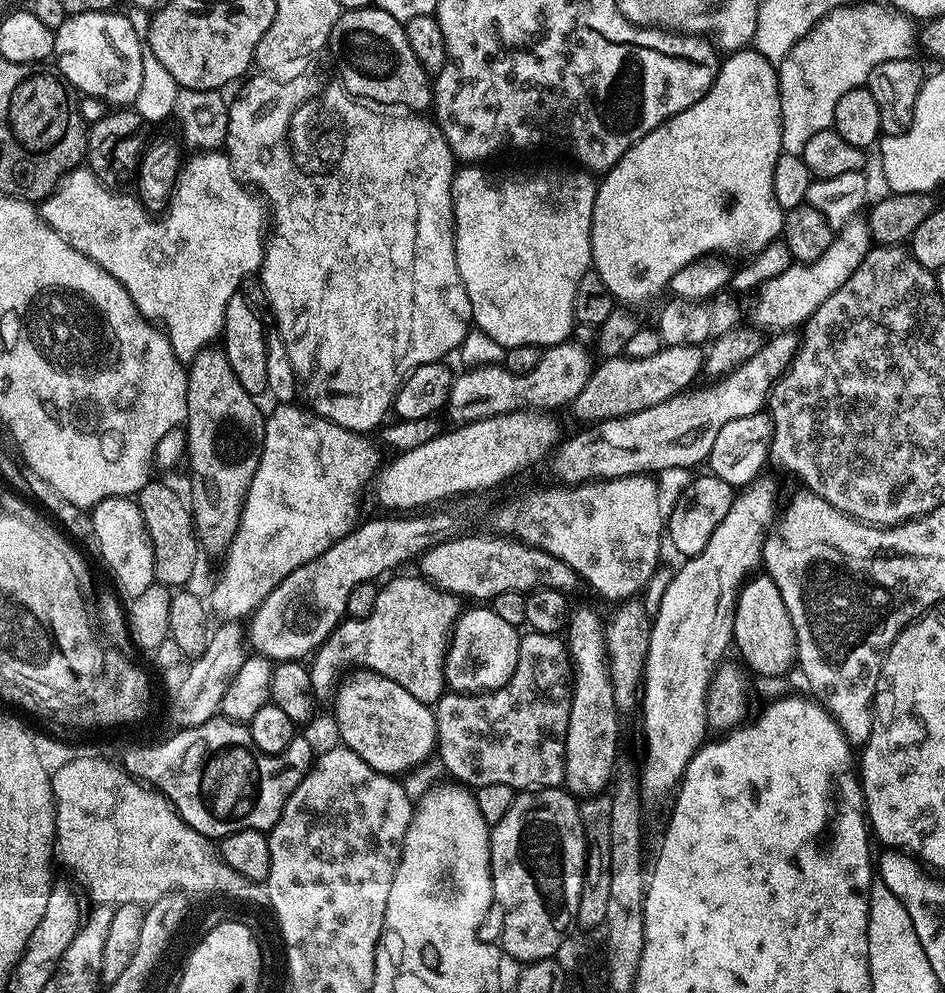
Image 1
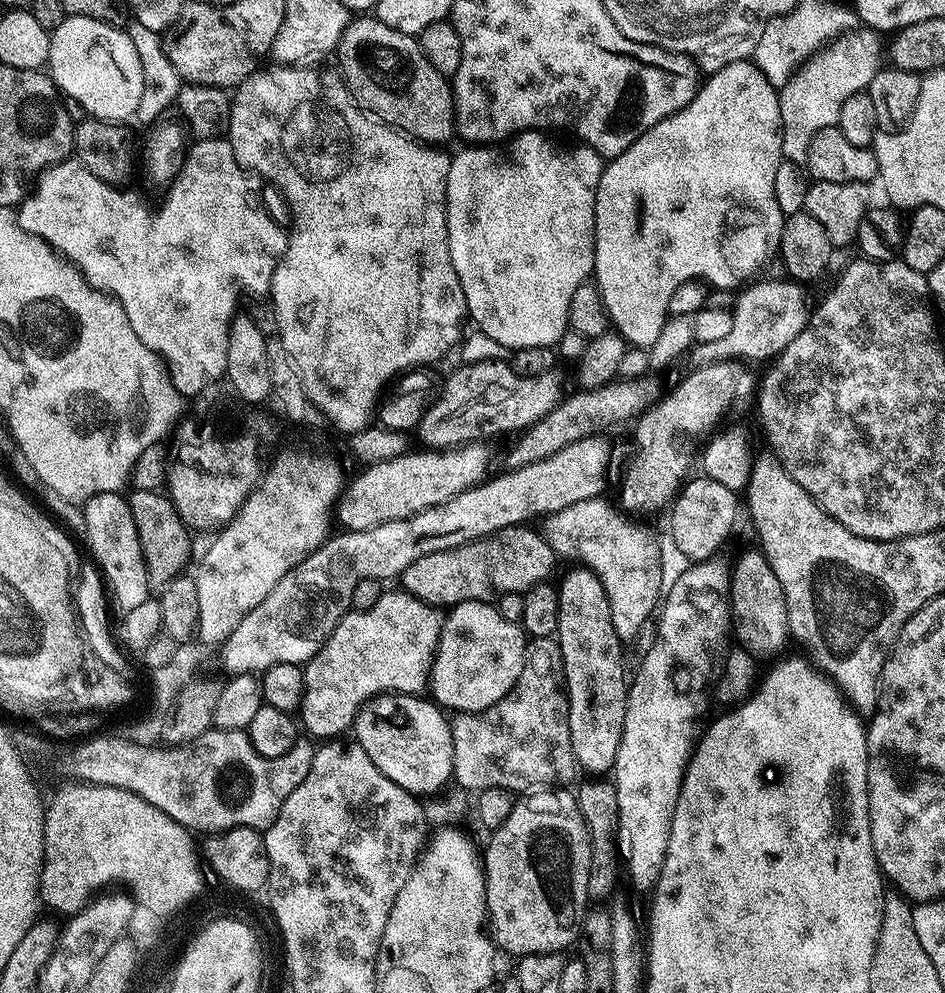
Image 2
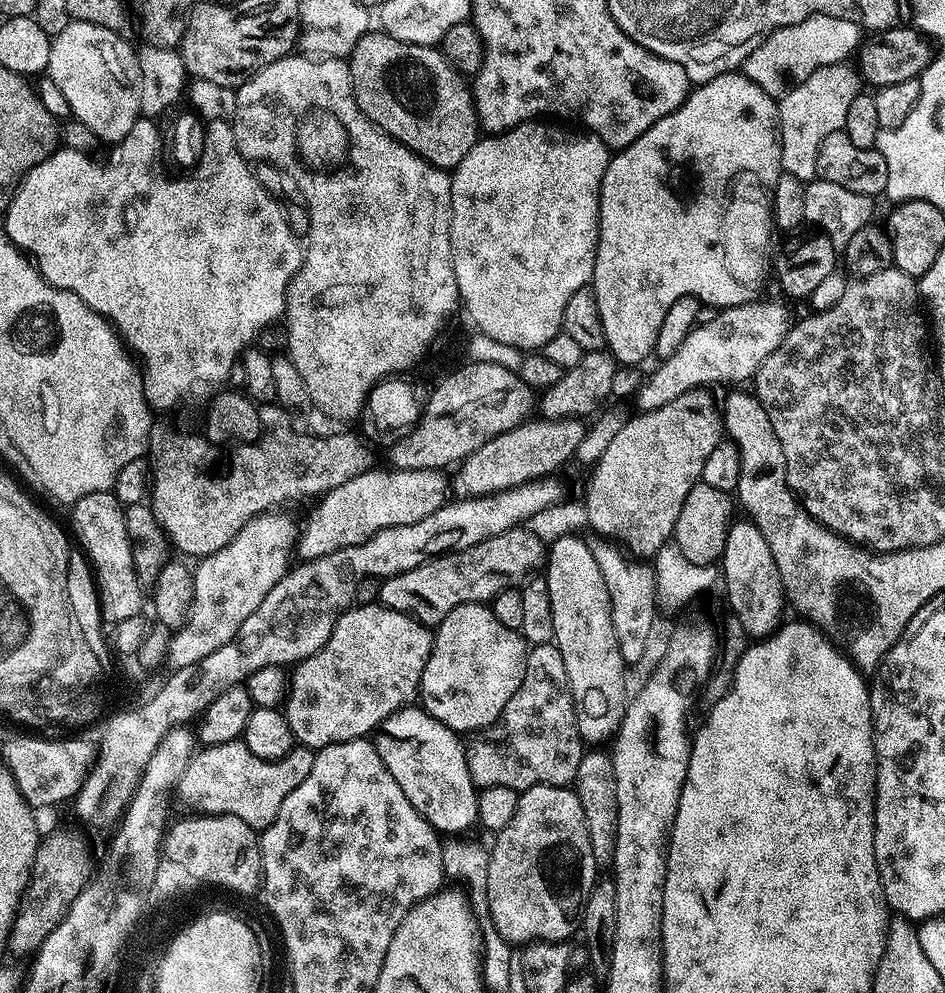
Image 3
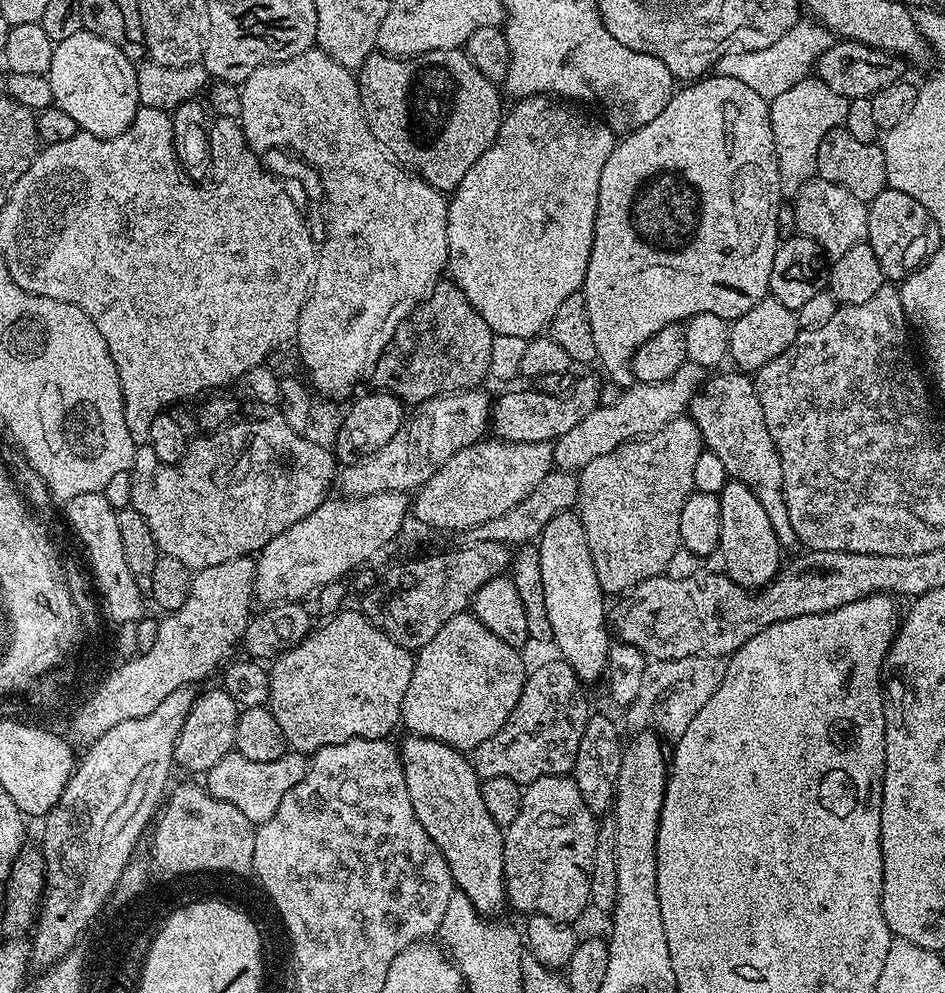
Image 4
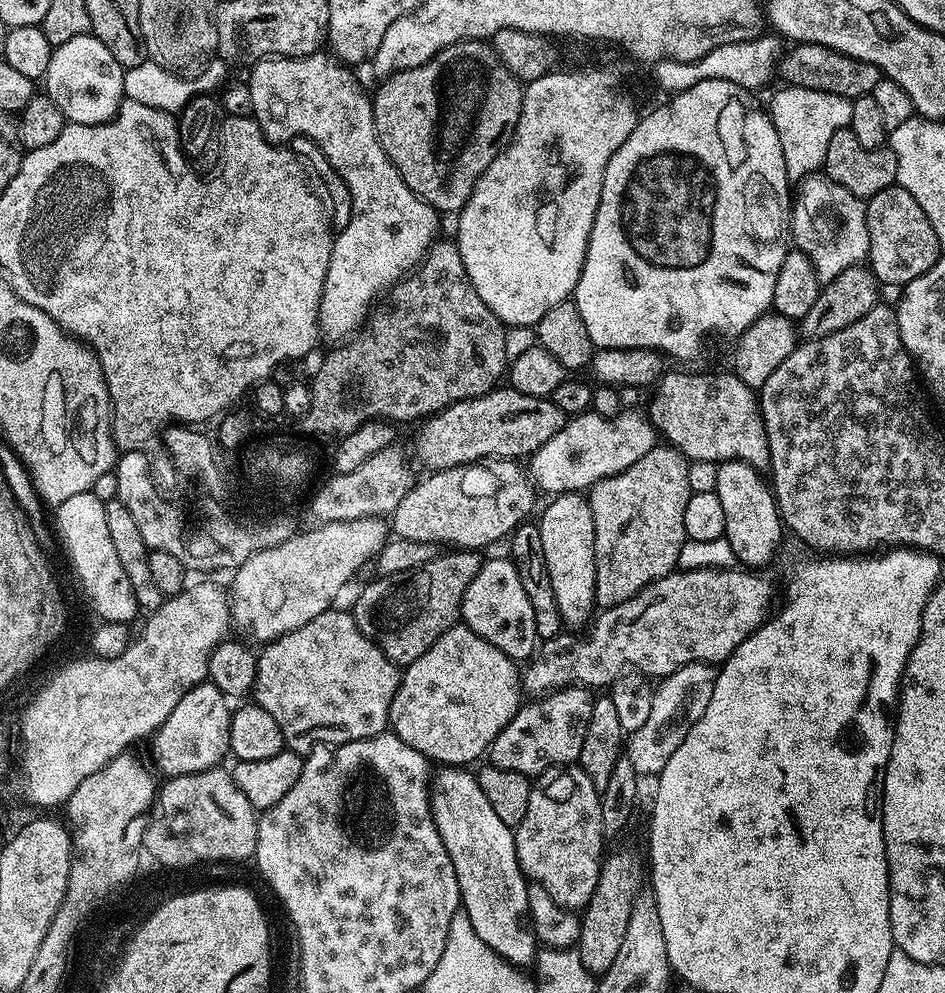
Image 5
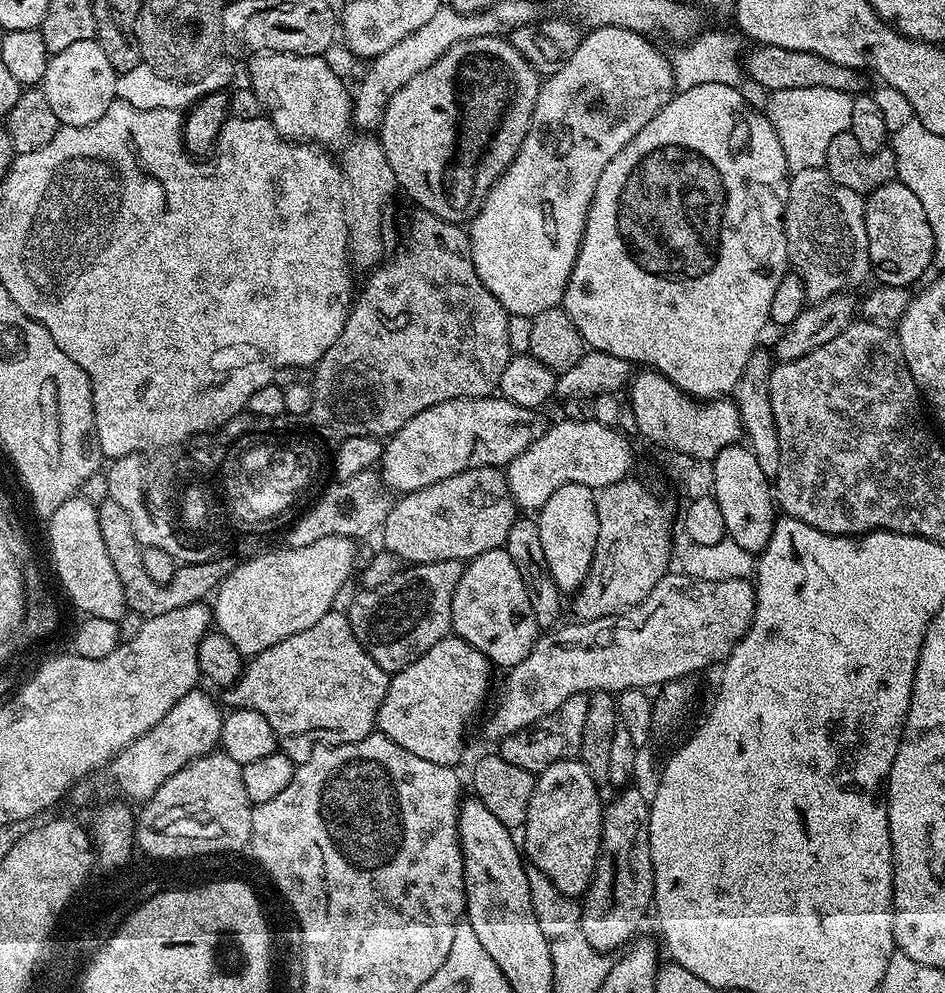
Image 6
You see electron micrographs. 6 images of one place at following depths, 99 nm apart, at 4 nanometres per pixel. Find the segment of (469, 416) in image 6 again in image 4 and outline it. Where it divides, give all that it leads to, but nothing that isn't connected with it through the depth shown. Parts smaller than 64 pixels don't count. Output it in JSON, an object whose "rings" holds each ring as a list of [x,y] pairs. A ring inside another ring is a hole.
{"rings":[[[580,376],[572,384],[569,392],[561,391],[553,394],[548,390],[540,392],[508,392],[501,400],[497,399],[490,420],[494,425],[495,435],[501,440],[513,440],[514,442],[540,442],[546,440],[555,442],[561,436],[565,436],[586,414],[590,414],[595,408],[601,407],[599,394],[601,381],[596,381],[592,376]]]}

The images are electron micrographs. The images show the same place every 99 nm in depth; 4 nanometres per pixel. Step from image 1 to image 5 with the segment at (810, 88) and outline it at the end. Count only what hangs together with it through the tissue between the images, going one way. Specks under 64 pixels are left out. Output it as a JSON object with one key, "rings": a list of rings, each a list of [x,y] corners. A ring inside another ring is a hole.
{"rings":[[[791,86],[781,89],[781,92],[772,96],[770,115],[774,130],[778,134],[778,142],[782,142],[782,158],[786,158],[788,179],[799,182],[823,169],[826,146],[830,146],[830,138],[834,138],[838,130],[847,128],[852,123],[852,101],[822,90]]]}

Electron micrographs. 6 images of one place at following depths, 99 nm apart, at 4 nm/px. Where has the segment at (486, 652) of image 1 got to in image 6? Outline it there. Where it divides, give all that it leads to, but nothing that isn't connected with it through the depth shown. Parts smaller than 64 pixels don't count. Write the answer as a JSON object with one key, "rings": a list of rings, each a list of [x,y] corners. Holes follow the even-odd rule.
{"rings":[[[455,634],[444,636],[418,662],[410,662],[389,679],[376,719],[379,735],[390,738],[402,750],[410,750],[417,758],[426,758],[426,762],[447,768],[459,765],[464,731],[488,696],[492,672],[493,665],[474,646]]]}

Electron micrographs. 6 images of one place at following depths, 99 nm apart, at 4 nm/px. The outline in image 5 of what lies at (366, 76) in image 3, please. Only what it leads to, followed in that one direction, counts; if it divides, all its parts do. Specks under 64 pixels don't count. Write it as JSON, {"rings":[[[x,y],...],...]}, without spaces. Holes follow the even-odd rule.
{"rings":[[[462,40],[443,48],[422,66],[394,72],[379,81],[380,89],[371,97],[376,141],[386,150],[390,162],[402,174],[406,186],[428,201],[441,214],[459,213],[470,198],[478,178],[498,158],[518,126],[524,90],[521,81],[502,66],[491,43]]]}

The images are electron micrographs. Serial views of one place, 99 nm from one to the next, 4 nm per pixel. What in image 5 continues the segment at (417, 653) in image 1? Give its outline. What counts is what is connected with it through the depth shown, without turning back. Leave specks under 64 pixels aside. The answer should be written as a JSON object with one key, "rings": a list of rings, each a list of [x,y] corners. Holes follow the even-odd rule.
{"rings":[[[351,611],[318,614],[306,626],[269,640],[261,648],[264,649],[259,649],[256,657],[254,700],[278,722],[278,730],[282,730],[284,743],[291,751],[307,754],[321,746],[365,740],[389,727],[390,702],[394,702],[402,672],[373,640],[358,630]]]}

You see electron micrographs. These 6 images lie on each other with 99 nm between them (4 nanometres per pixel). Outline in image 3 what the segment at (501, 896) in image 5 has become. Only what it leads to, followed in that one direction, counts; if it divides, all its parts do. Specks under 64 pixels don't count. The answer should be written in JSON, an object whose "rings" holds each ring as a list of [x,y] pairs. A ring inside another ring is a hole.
{"rings":[[[405,706],[390,714],[374,733],[374,743],[388,773],[410,798],[410,806],[430,822],[437,833],[464,834],[476,819],[476,793],[470,778],[466,744],[457,733],[420,706]]]}

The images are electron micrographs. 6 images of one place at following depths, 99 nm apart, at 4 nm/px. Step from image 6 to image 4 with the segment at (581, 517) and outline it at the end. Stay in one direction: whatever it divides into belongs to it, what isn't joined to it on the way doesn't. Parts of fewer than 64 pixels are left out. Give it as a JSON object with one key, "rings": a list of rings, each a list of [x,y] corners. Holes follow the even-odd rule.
{"rings":[[[575,511],[558,513],[538,539],[542,558],[542,590],[546,590],[546,615],[550,618],[551,643],[580,681],[589,682],[608,671],[610,624],[606,619],[606,594],[594,574],[594,558],[586,542],[586,530]]]}

